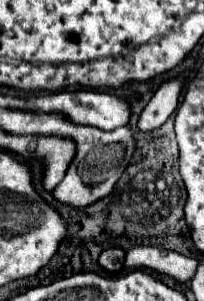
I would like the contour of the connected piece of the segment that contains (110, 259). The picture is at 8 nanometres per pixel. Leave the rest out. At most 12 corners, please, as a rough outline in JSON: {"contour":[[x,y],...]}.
{"contour":[[107,248],[99,256],[99,264],[109,272],[121,272],[125,252]]}

